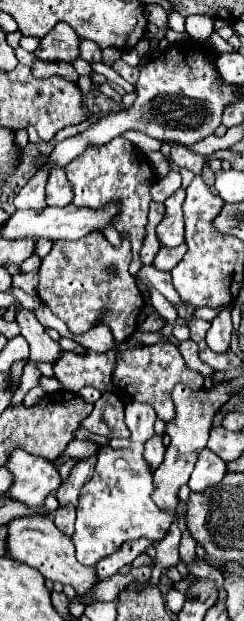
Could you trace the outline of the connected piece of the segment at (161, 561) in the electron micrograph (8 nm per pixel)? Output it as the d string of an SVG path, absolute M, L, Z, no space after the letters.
M178 514L172 523L169 532L165 538L155 546L156 556L149 584L157 584L160 581L161 573L165 567L177 565L179 562L179 544L181 540L181 531L178 528Z

